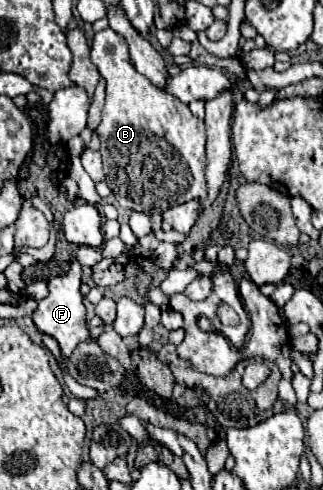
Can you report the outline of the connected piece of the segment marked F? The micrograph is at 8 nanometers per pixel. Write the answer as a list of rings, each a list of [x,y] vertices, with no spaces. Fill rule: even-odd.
[[[76,257],[70,261],[70,269],[64,275],[56,275],[48,281],[48,297],[38,301],[36,311],[32,313],[34,325],[40,333],[46,333],[54,337],[60,345],[60,351],[64,357],[68,357],[78,343],[88,341],[88,323],[86,323],[86,309],[82,305],[82,295],[80,295],[80,263]]]

